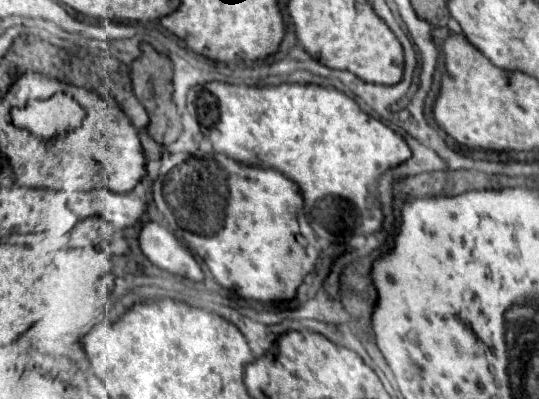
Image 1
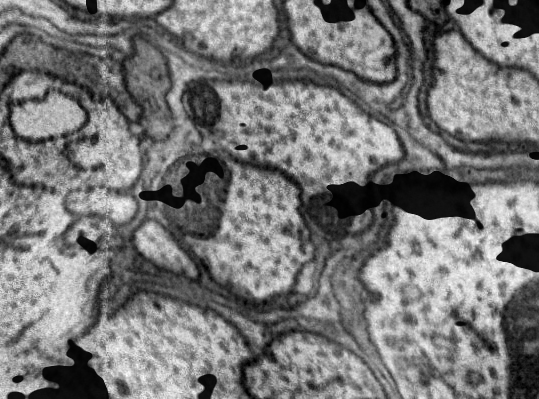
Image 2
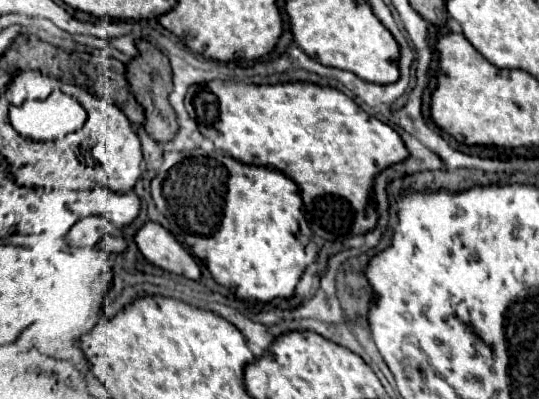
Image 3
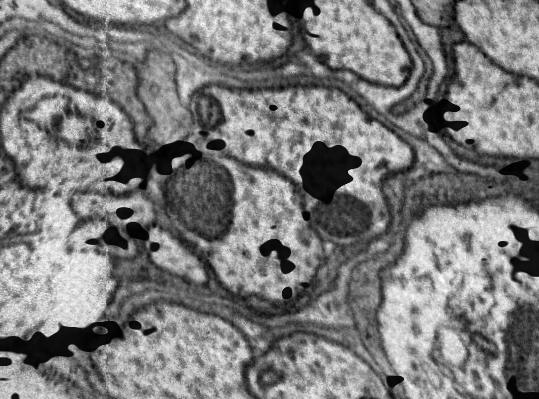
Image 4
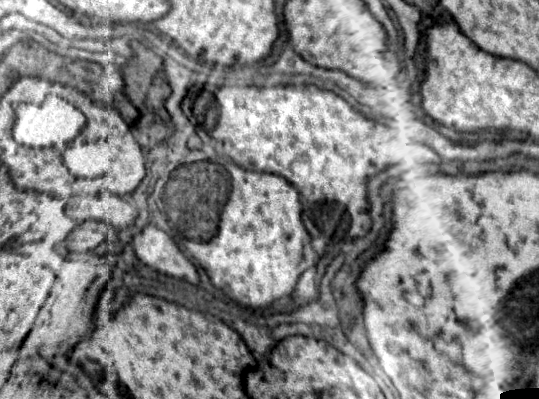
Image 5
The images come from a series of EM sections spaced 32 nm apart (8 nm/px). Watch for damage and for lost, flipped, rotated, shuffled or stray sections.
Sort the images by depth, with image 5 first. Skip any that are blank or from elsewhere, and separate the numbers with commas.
5, 2, 3, 1, 4

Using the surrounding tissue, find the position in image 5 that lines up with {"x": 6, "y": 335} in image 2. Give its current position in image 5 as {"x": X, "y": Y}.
{"x": 8, "y": 341}

